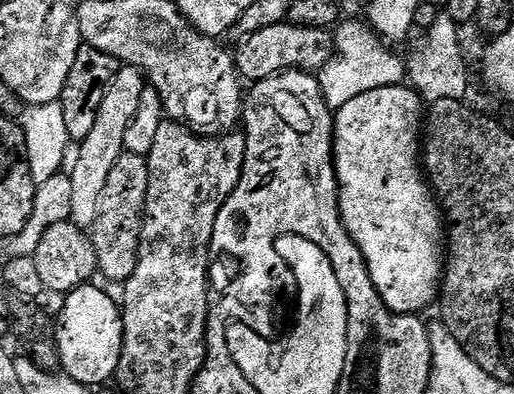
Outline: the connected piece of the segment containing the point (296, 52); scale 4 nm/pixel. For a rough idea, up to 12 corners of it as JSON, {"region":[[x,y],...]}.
{"region":[[288,21],[240,40],[250,84],[282,71],[316,73],[335,53],[323,27]]}

